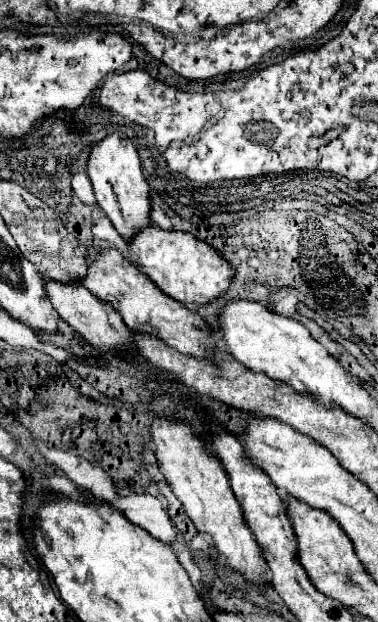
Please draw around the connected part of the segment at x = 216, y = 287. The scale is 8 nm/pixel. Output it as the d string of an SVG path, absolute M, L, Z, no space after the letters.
M148 226L130 242L130 252L140 258L140 270L168 296L182 304L210 304L224 294L236 274L232 264L216 248L196 240L190 234L166 232L158 226Z

